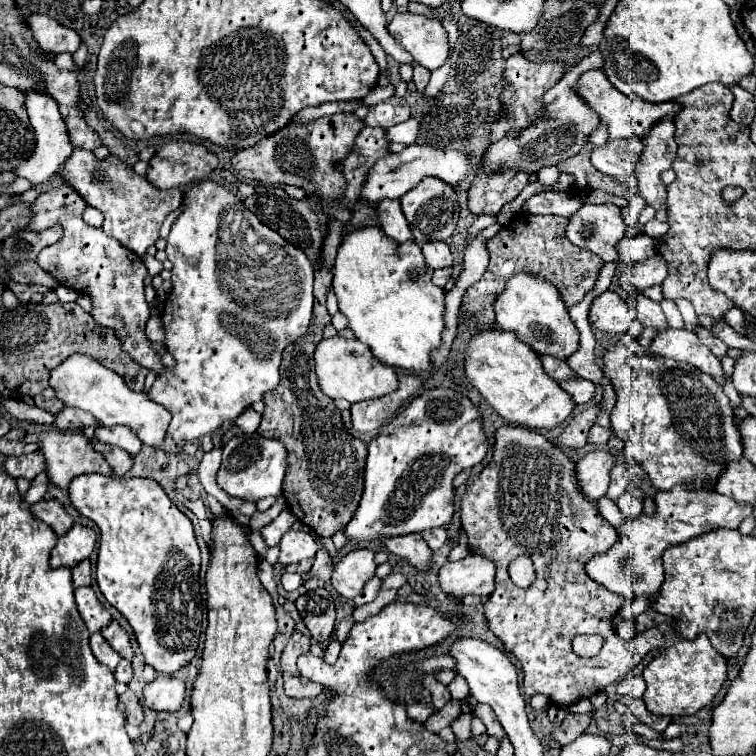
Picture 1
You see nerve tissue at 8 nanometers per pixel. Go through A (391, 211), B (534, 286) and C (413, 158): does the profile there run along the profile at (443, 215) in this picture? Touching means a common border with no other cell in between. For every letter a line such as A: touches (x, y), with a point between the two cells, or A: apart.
A: touches (406, 219)
B: apart
C: touches (429, 176)

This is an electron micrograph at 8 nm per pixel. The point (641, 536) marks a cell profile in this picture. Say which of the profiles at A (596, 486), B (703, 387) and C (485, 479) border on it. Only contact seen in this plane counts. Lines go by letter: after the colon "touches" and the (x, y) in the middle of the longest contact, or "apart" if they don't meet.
A: apart
B: touches (685, 483)
C: touches (597, 556)

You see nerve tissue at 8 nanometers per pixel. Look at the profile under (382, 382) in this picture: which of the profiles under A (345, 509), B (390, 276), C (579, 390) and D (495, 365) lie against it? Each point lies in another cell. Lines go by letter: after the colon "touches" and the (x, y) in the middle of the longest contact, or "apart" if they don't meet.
A: touches (317, 376)
B: touches (373, 354)
C: apart
D: apart

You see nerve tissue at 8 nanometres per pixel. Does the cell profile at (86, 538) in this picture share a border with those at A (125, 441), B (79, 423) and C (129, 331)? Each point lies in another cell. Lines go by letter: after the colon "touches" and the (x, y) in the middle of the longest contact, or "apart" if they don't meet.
A: apart
B: apart
C: apart

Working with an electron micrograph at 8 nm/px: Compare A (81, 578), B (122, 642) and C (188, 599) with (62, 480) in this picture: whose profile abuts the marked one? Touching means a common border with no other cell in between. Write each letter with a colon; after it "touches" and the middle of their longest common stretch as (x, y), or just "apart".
A: apart
B: apart
C: touches (87, 473)

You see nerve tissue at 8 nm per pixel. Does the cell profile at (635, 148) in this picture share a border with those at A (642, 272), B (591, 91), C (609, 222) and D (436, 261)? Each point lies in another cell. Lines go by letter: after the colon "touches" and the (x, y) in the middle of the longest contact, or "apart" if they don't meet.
A: apart
B: touches (619, 137)
C: apart
D: apart

